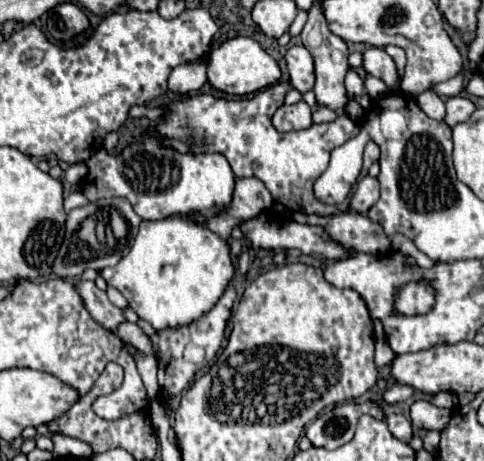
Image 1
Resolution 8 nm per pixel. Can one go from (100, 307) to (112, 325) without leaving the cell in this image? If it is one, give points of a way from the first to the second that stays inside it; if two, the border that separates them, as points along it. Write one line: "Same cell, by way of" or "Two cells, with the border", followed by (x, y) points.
Same cell, by way of (108, 315)

